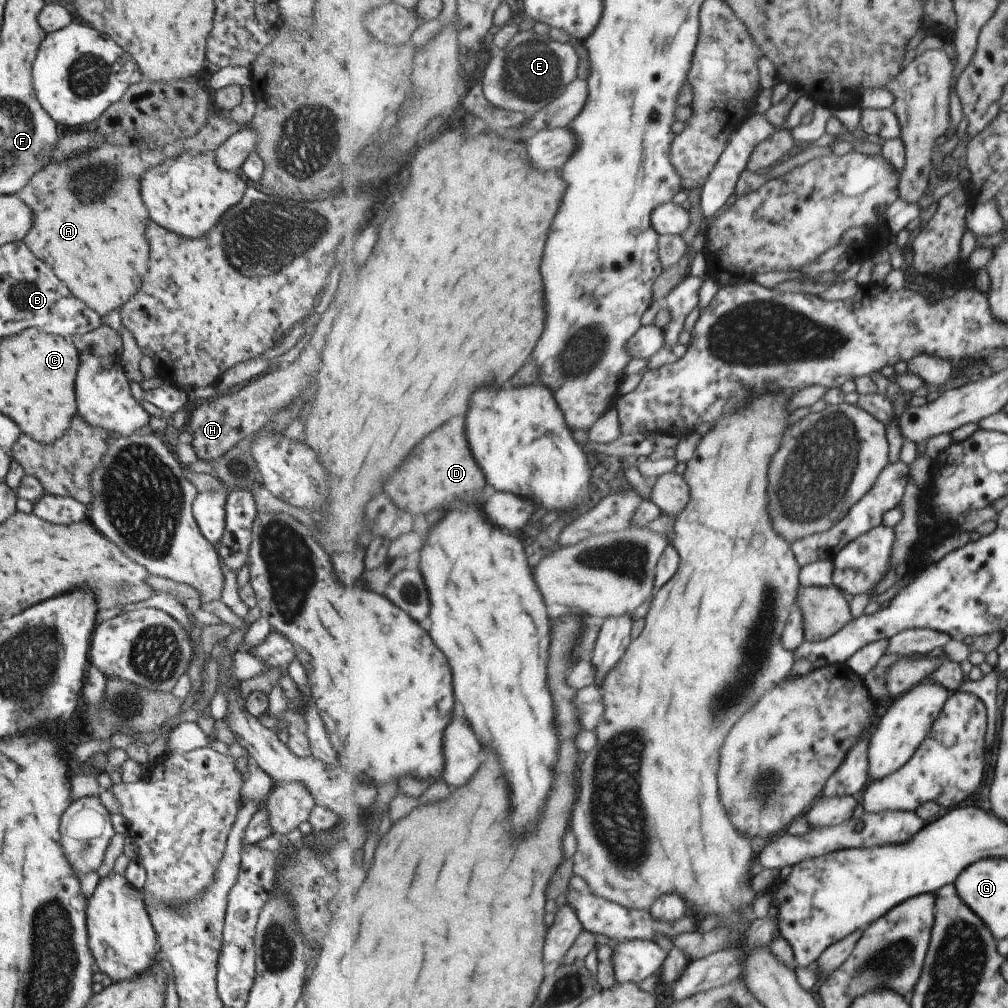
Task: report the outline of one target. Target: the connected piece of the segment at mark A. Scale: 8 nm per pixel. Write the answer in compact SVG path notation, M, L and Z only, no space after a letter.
M209 113L206 123L188 139L176 140L151 151L139 150L134 144L101 144L89 151L70 157L64 161L49 163L15 192L32 209L32 223L22 238L22 243L33 256L42 260L68 291L99 316L106 315L115 308L121 308L128 298L136 293L147 272L148 244L144 235L148 212L140 197L140 176L162 160L173 158L179 153L214 151L230 134L239 130L227 113L218 116Z

